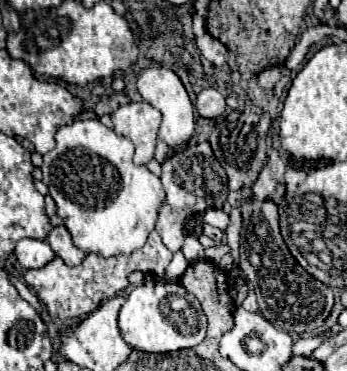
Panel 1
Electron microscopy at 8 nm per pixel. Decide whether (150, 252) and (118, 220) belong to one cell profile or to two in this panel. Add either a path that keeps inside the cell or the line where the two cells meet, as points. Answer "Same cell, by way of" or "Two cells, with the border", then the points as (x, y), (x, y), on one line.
Two cells, with the border (86, 254), (96, 253), (104, 258), (130, 255), (133, 251), (141, 249), (147, 242), (149, 235), (155, 230)

